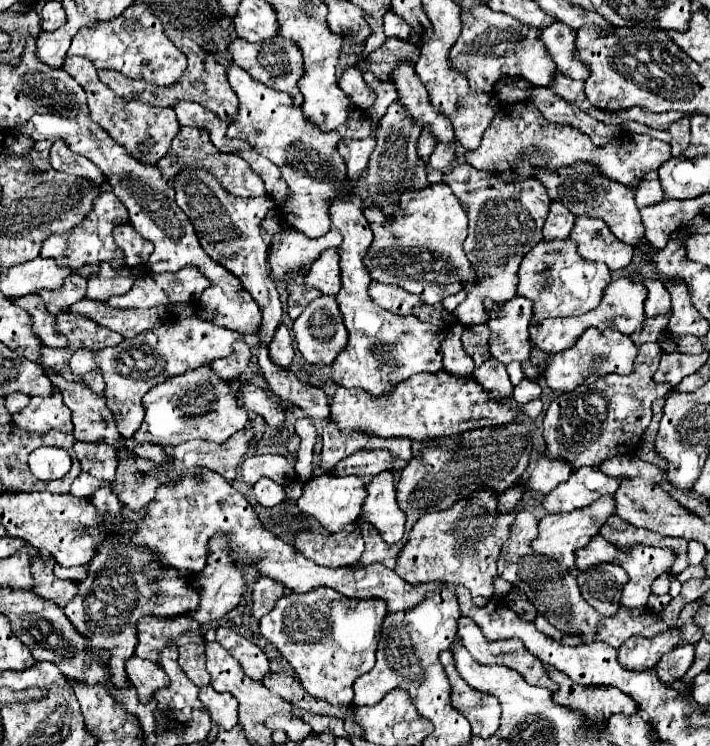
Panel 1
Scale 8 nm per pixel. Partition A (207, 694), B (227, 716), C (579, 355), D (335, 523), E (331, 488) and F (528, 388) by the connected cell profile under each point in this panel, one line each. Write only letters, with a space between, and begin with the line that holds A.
A B
C
D E
F

